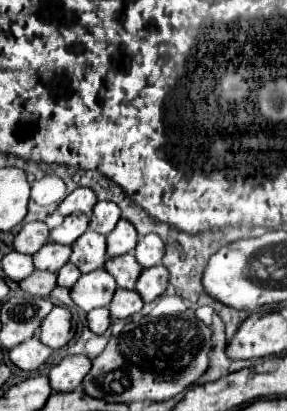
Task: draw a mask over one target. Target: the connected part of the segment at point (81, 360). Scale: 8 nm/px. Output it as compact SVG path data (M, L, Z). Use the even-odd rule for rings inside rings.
M69 355L49 371L47 379L53 391L73 391L81 385L89 369L91 361L85 355Z

